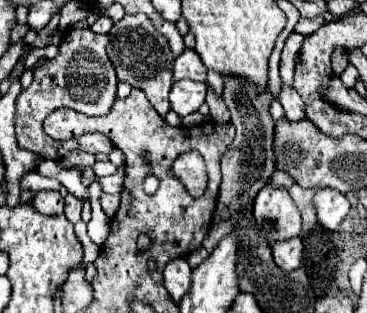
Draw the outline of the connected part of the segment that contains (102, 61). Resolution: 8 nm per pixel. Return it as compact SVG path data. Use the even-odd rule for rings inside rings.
M80 28L68 30L60 44L58 58L48 60L44 66L34 70L34 82L26 90L22 90L16 100L16 140L20 148L42 154L50 160L60 160L70 150L110 154L114 144L104 134L98 134L98 132L86 134L82 138L76 138L78 146L64 146L64 142L50 140L50 136L46 136L42 128L46 116L50 116L52 110L62 106L74 108L78 112L86 112L92 116L102 116L110 110L110 106L116 100L118 78L114 72L114 64L106 56L106 44L108 44L108 34L96 34L92 30L80 30Z

